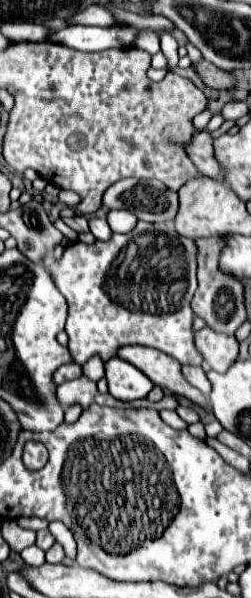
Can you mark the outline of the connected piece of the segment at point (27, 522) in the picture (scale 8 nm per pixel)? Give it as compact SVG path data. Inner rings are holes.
M20 517L18 519L18 525L24 527L24 529L40 531L40 529L46 529L48 527L48 521L46 519L38 519L38 517Z

